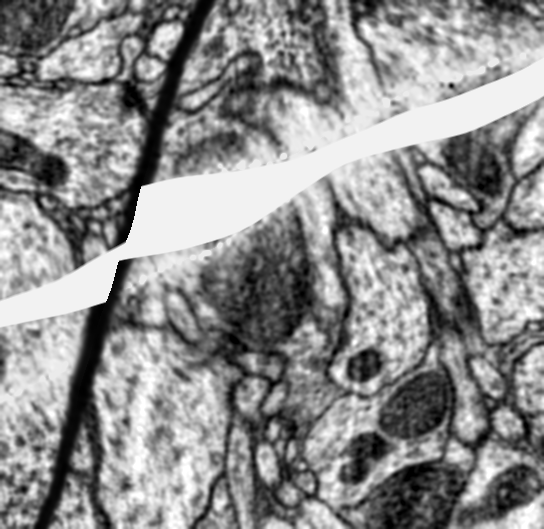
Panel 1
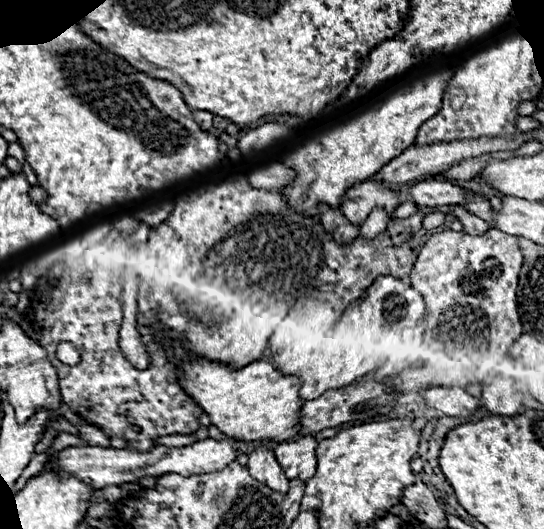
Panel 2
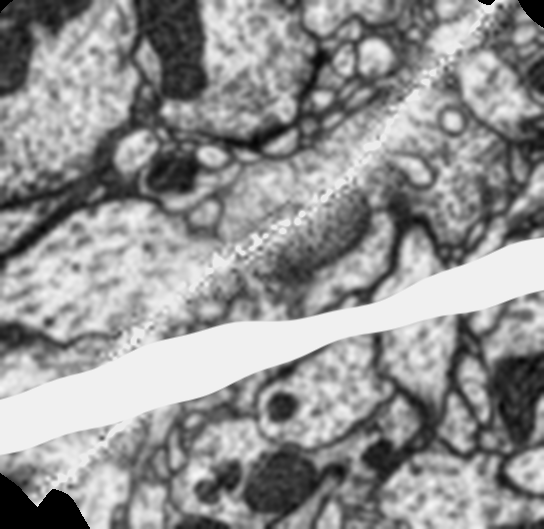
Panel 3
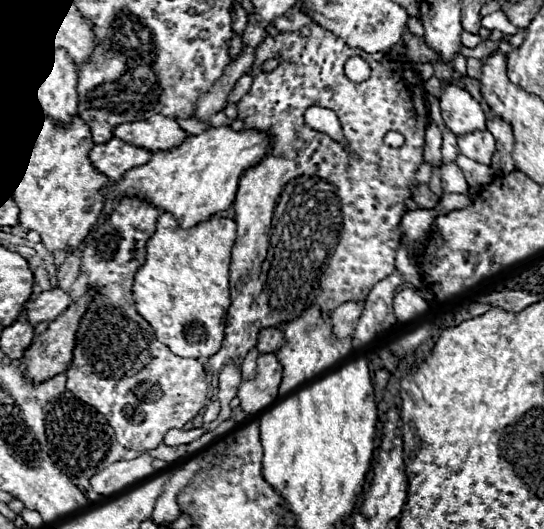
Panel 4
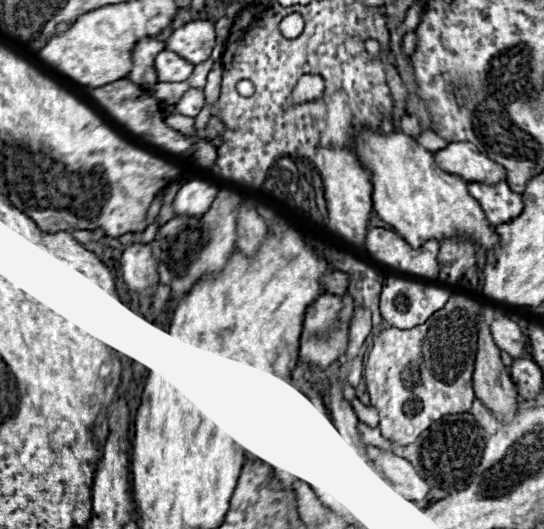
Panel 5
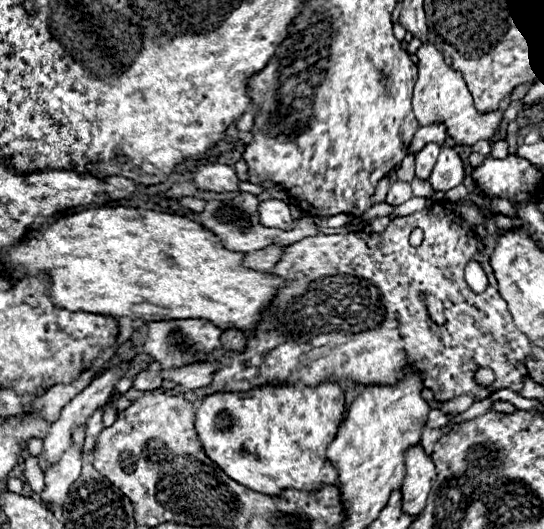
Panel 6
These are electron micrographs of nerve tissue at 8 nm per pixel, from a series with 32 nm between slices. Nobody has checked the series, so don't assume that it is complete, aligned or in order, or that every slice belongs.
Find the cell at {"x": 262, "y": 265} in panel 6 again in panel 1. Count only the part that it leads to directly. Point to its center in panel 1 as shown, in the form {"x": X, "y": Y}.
{"x": 182, "y": 319}

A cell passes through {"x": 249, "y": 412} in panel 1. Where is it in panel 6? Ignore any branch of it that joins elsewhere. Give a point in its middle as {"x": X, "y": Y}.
{"x": 176, "y": 343}

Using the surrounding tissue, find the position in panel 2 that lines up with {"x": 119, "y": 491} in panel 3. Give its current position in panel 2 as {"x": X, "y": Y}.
{"x": 529, "y": 188}

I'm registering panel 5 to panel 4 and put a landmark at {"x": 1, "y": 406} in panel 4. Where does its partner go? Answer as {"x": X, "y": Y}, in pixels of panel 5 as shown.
{"x": 530, "y": 448}

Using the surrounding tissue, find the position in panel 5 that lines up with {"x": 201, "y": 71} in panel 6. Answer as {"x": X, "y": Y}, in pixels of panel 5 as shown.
{"x": 9, "y": 292}

